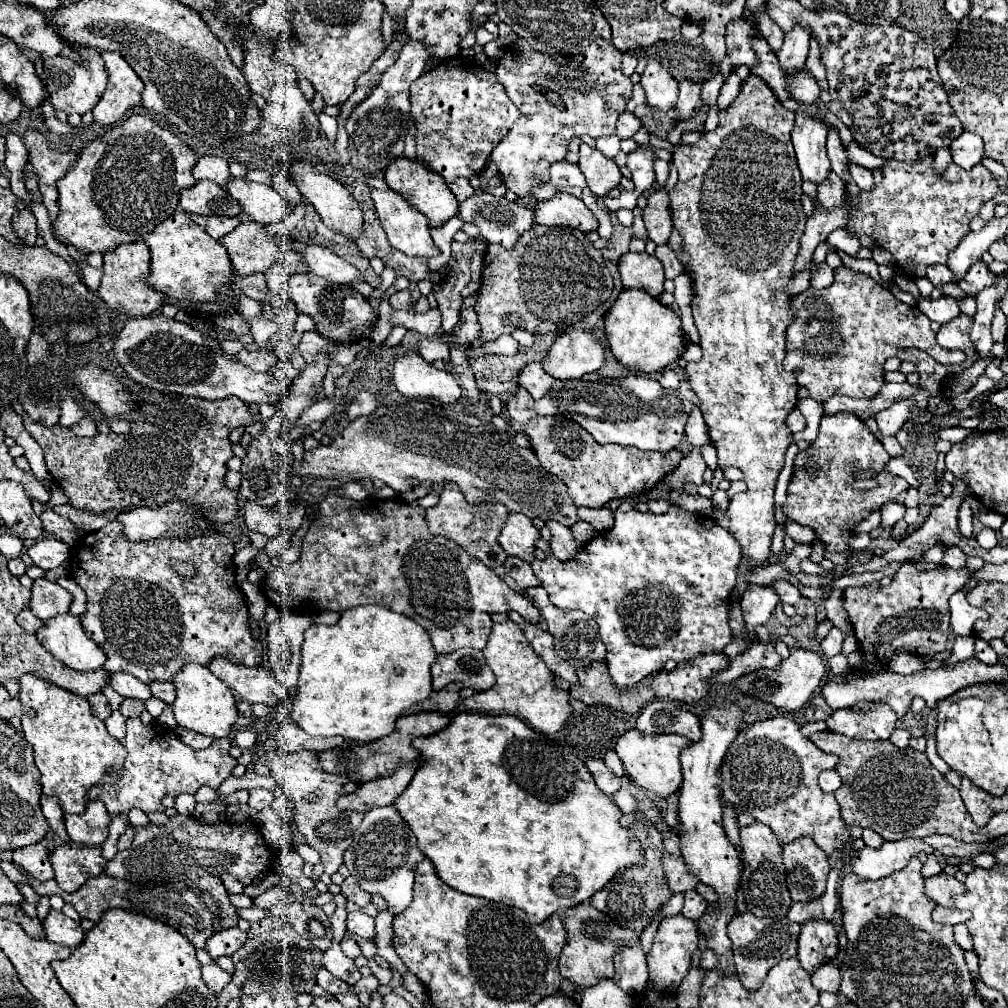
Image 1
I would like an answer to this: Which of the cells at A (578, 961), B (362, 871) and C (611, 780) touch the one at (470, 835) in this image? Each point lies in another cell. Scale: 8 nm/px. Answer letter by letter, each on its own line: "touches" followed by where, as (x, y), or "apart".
A: touches (573, 906)
B: touches (409, 828)
C: touches (595, 780)

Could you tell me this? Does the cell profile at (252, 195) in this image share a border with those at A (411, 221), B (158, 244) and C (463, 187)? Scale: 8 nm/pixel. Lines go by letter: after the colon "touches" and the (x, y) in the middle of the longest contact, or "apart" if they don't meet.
A: apart
B: apart
C: apart

